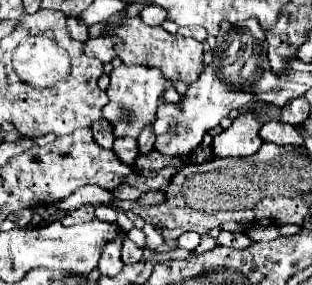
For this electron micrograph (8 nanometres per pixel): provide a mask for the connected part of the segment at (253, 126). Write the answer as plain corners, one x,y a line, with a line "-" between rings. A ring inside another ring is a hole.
245,112
239,118
233,120
233,124
223,130
219,136
213,138
211,148
213,154
217,158
241,158
241,156
251,156
255,154
255,150
263,144
263,140
259,138
259,128
261,128
261,120
251,114

